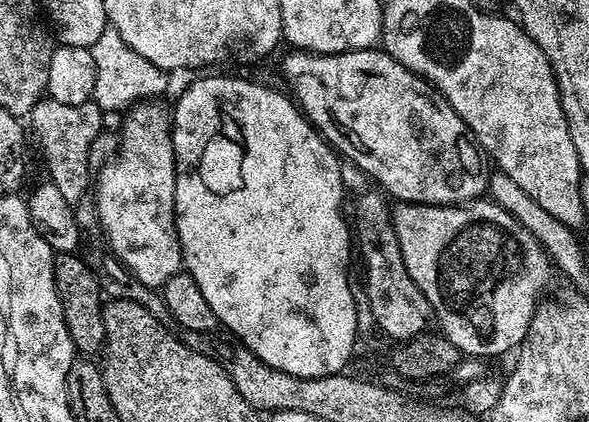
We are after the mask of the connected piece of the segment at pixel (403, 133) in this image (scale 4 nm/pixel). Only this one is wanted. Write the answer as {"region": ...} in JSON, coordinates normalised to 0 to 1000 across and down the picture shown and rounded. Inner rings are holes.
{"region":[[[504,116],[494,118],[491,126],[494,130],[479,149],[479,168],[486,175],[487,192],[492,194],[494,211],[491,209],[491,213],[496,218],[497,232],[503,237],[508,256],[516,265],[520,280],[540,303],[547,327],[567,351],[569,360],[581,372],[589,367],[618,412],[630,415],[643,434],[640,441],[657,464],[671,462],[671,474],[686,481],[789,486],[800,476],[817,474],[827,460],[829,412],[825,415],[825,396],[818,389],[822,367],[815,355],[813,341],[801,327],[791,289],[771,265],[767,249],[761,249],[756,230],[732,197],[725,197],[716,180],[699,173],[686,154],[679,154],[679,145],[672,145],[649,116],[579,121],[576,130],[535,130],[525,121],[509,121]]]}

